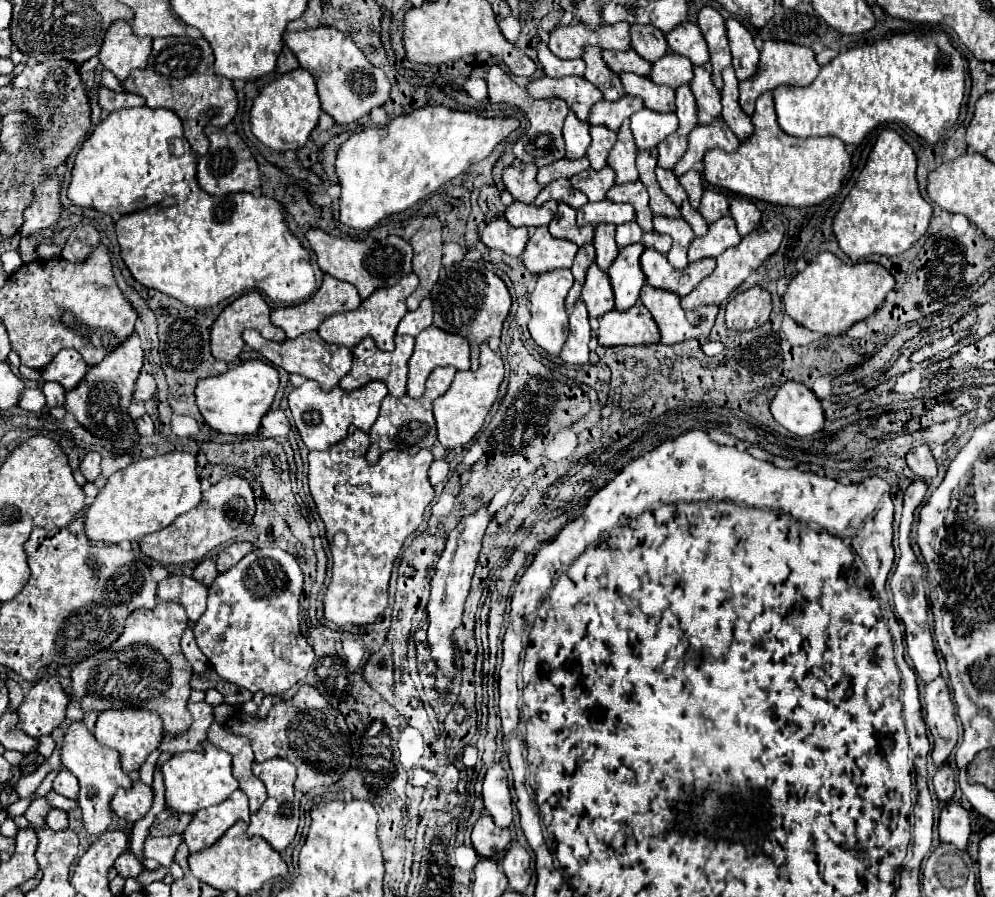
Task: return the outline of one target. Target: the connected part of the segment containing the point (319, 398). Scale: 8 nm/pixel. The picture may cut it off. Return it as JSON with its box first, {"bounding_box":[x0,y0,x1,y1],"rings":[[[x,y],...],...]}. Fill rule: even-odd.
{"bounding_box":[289,380,387,450],"rings":[[[305,380],[299,388],[289,392],[289,410],[293,414],[293,422],[297,426],[297,432],[303,440],[303,444],[309,450],[327,450],[331,444],[337,444],[347,436],[347,428],[355,424],[363,432],[369,432],[369,428],[375,424],[379,414],[379,404],[387,396],[387,386],[379,380],[365,384],[363,388],[357,388],[353,392],[341,390],[339,386],[331,392],[325,392],[315,384],[313,380]]]}

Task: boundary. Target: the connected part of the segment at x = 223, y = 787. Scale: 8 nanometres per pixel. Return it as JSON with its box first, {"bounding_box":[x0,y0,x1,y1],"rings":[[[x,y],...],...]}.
{"bounding_box":[161,742,239,814],"rings":[[[211,742],[205,744],[203,752],[173,754],[171,760],[163,764],[161,774],[165,780],[165,808],[171,810],[171,814],[195,814],[201,808],[223,802],[235,788],[239,788],[231,774],[231,754]]]}

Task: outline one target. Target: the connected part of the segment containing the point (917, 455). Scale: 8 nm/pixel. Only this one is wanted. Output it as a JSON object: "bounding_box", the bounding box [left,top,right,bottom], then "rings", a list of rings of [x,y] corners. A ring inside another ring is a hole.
{"bounding_box":[907,446,937,480],"rings":[[[917,446],[907,452],[907,466],[923,480],[931,480],[937,476],[937,462],[931,456],[929,446]]]}

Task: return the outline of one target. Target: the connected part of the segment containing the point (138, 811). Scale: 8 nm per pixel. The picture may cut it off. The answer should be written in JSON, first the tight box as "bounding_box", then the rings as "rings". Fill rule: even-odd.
{"bounding_box":[111,780,153,822],"rings":[[[141,780],[133,782],[131,790],[119,788],[111,798],[113,812],[127,822],[137,822],[139,818],[143,818],[143,814],[151,808],[151,804],[153,804],[153,790]]]}

